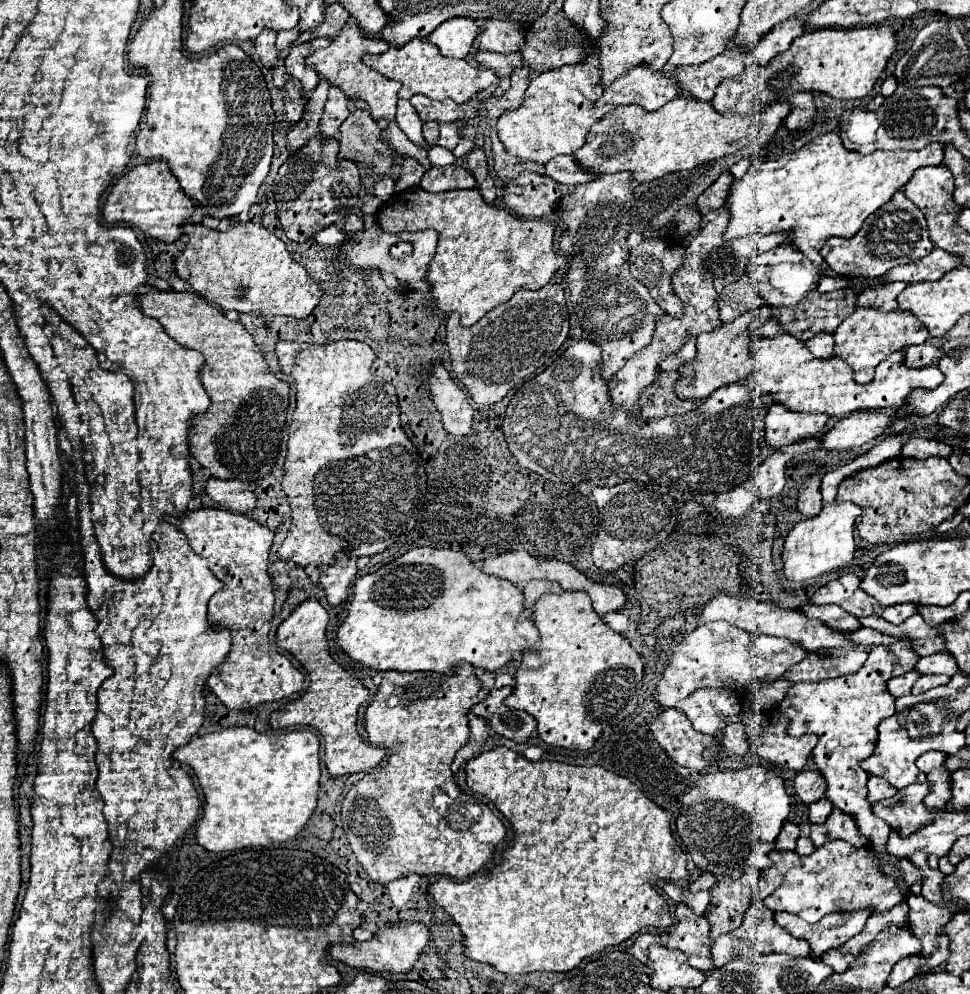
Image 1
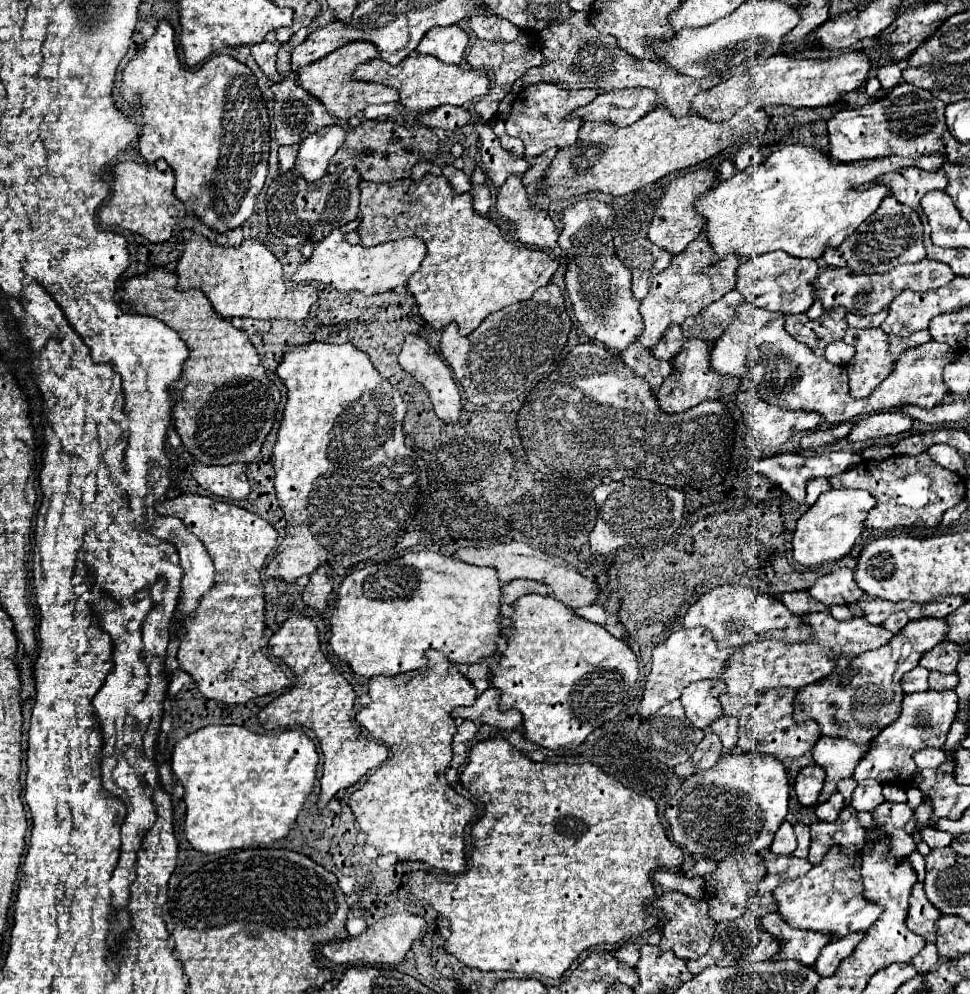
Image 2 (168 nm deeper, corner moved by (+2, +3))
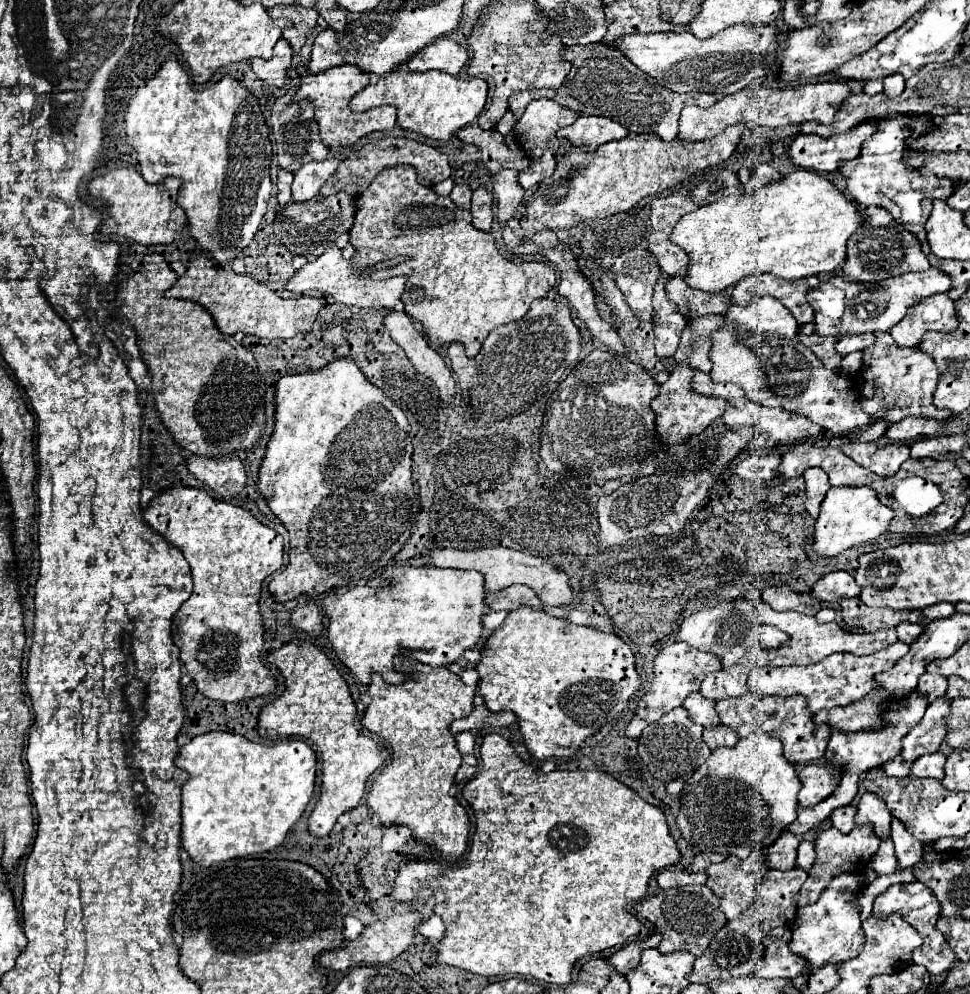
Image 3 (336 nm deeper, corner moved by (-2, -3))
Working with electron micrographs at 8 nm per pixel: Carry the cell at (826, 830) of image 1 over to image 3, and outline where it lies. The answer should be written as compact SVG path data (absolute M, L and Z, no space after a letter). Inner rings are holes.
M861 826L861 828L853 828L853 832L843 834L835 828L829 828L825 832L821 832L815 840L815 864L809 870L809 876L803 884L803 888L799 890L799 898L797 898L797 908L799 906L807 906L819 900L819 894L827 888L827 884L831 882L831 878L835 874L845 874L845 872L861 872L867 868L867 862L873 858L873 854L879 848L879 838L875 836L875 832L871 830L871 826Z

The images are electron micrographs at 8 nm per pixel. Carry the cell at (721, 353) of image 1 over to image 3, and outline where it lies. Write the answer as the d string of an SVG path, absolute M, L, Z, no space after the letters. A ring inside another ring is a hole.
M679 364L669 374L667 382L661 384L659 396L651 402L651 410L655 412L655 436L659 436L659 442L663 446L681 444L687 442L691 436L701 434L729 408L729 402L723 398L705 398L701 394L695 394L691 390L691 378L693 378L691 372L693 368L689 368L687 364Z

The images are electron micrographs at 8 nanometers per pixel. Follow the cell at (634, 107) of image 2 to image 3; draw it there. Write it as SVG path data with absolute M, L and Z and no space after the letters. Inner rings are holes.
M579 116L571 126L559 130L559 138L569 142L573 148L585 148L585 152L597 150L601 144L611 140L621 140L627 136L627 130L609 118L597 116Z

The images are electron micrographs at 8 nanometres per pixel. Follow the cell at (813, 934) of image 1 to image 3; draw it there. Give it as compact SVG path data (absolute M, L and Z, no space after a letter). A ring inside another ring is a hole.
M787 926L773 928L765 938L765 954L755 968L755 974L763 978L795 978L805 968L807 962L789 950Z

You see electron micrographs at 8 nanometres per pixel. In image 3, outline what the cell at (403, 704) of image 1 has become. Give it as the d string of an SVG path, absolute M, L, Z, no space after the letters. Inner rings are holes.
M398 655L397 660L398 667L403 667L403 673L406 670L407 674L401 684L387 684L379 674L373 674L373 682L367 688L371 696L371 704L367 706L361 724L369 732L385 738L387 744L391 746L391 762L385 764L381 774L373 780L367 796L367 804L379 816L381 824L389 822L389 824L409 826L415 838L419 836L423 842L435 846L443 858L455 860L467 848L469 816L465 808L453 796L449 796L453 776L461 766L461 754L455 746L453 734L449 732L449 724L455 718L463 718L473 712L473 698L477 694L477 688L463 684L457 674L449 672L449 669L443 666L433 668L402 655Z

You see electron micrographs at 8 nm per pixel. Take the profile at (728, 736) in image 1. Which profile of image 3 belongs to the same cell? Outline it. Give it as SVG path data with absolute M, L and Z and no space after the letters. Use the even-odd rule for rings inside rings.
M717 726L717 728L711 728L711 730L703 730L703 740L705 740L705 744L711 748L711 750L715 750L715 748L719 748L719 746L735 746L737 744L737 734L731 730L731 728L727 728L727 726Z

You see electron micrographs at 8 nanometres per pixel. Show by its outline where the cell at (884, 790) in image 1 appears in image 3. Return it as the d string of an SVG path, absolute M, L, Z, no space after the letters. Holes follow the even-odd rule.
M865 792L865 794L861 794L857 810L859 810L857 816L855 816L857 826L869 824L881 840L889 838L891 814L889 814L889 810L887 810L887 806L885 806L885 802L881 798L877 798L871 792Z

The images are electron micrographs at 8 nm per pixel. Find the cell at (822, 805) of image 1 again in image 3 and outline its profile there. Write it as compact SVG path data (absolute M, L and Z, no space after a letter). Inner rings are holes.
M843 806L831 814L831 822L837 830L841 830L843 834L849 834L855 828L855 814L857 814L855 806Z

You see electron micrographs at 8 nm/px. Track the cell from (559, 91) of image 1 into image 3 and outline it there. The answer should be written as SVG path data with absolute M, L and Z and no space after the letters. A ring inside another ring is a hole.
M533 100L523 118L515 124L515 140L531 160L539 158L545 150L565 154L569 148L567 142L557 138L557 130L573 124L577 118L577 112L571 112L553 100Z

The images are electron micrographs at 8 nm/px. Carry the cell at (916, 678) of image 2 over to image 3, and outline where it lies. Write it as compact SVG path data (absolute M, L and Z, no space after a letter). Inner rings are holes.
M923 674L923 678L919 678L917 690L927 696L927 702L933 702L935 698L945 696L945 692L947 692L947 678L939 676L939 674Z

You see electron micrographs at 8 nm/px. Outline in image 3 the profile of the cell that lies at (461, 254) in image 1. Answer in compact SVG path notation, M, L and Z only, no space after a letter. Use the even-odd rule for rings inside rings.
M397 166L383 170L371 186L357 198L357 214L355 224L349 230L349 242L355 248L355 256L351 258L353 270L365 278L393 278L393 276L407 276L405 290L401 294L405 314L415 318L423 324L427 338L435 346L461 342L465 346L467 356L479 354L479 348L487 334L505 322L519 320L527 314L533 300L545 298L547 292L555 286L557 272L543 262L523 262L513 264L505 260L495 240L489 232L481 232L471 224L469 210L457 208L451 198L437 196L431 188L421 186L417 182L417 174L413 166ZM395 256L405 256L405 262L399 262L393 268L385 270L367 270L377 262L391 260Z

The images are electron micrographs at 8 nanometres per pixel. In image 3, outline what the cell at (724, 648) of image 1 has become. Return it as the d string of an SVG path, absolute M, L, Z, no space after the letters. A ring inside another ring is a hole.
M675 642L671 646L665 646L655 662L653 662L653 680L651 680L651 686L649 690L643 694L643 698L639 700L639 706L637 706L637 712L633 716L633 720L629 722L627 726L627 738L639 738L641 730L653 722L657 722L663 714L671 712L673 708L681 706L683 700L691 694L691 692L697 692L699 690L699 684L701 680L705 678L705 674L709 672L715 672L719 670L719 658L715 658L713 654L707 654L707 652L701 652L701 650L695 650L691 646L687 646L685 642Z

